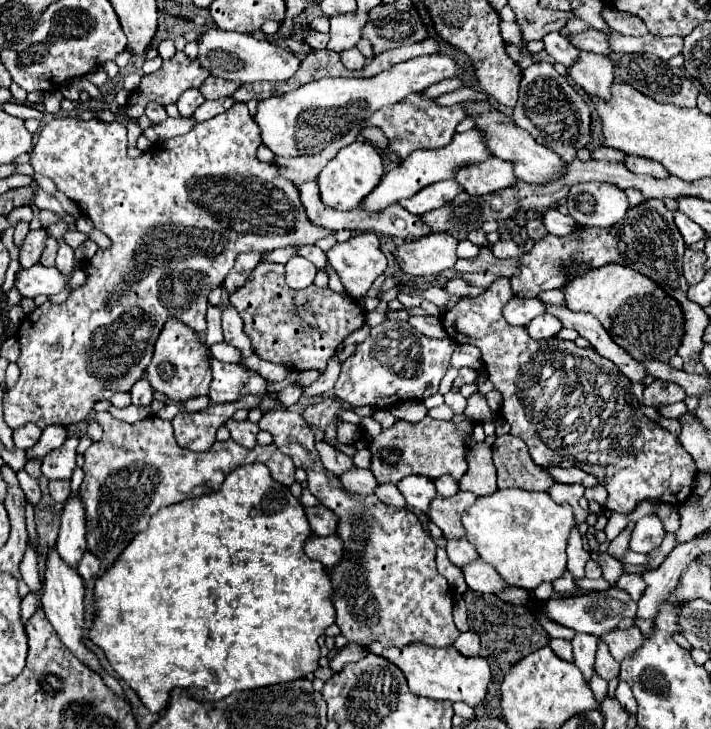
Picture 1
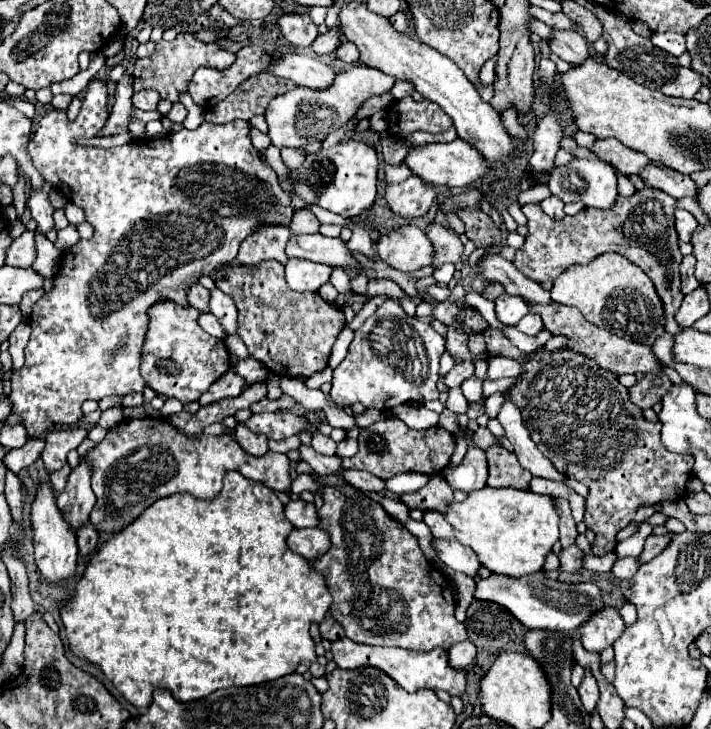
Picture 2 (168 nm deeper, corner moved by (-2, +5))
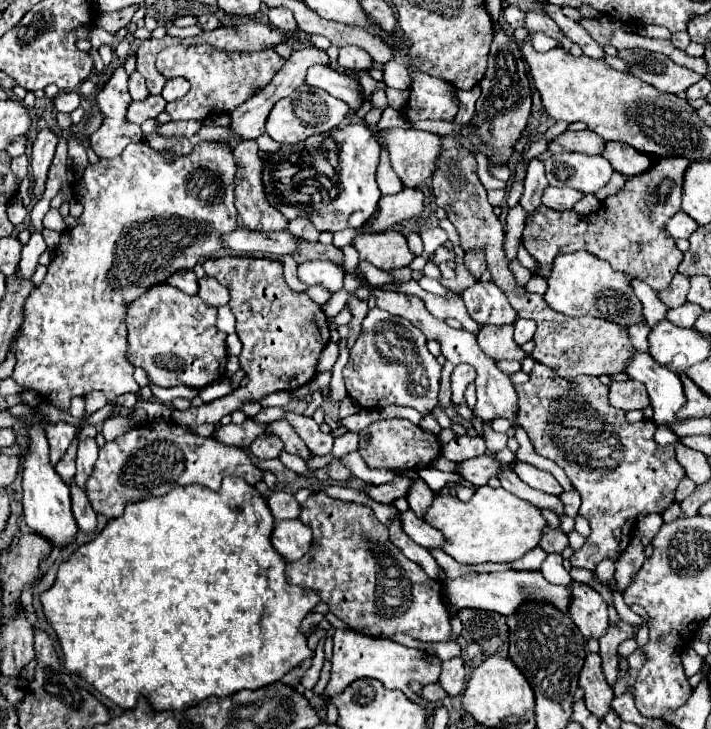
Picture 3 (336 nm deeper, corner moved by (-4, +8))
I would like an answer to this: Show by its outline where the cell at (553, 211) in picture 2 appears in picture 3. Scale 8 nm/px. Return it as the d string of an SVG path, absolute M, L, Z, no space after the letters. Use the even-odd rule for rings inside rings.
M547 186L545 192L543 192L541 202L543 202L543 206L549 206L553 210L571 210L573 204L581 198L583 198L583 194L579 194L577 190L567 188L567 186L563 186L563 188Z

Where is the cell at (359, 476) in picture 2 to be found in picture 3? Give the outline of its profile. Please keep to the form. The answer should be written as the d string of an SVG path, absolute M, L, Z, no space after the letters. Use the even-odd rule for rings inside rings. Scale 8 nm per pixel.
M331 460L331 464L329 464L329 476L331 476L333 480L337 480L337 482L347 482L353 474L351 474L349 468L345 468L345 466L339 464L337 460Z

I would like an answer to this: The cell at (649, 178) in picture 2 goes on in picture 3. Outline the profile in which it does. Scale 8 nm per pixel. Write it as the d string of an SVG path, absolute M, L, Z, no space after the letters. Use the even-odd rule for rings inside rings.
M607 142L603 156L611 162L611 166L621 172L623 176L639 176L653 166L653 158L647 154L639 154L631 150L631 146L623 146L617 142Z

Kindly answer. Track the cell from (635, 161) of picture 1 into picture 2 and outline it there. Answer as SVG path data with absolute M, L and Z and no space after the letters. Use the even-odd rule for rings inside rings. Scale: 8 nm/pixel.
M597 139L589 151L597 159L613 165L621 175L635 175L651 163L643 153L633 153L633 149L625 149L625 145L619 145L617 139Z

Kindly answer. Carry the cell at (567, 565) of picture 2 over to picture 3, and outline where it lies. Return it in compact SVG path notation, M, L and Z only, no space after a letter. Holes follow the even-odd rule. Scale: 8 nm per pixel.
M547 528L547 530L543 532L541 548L543 548L545 552L563 552L567 546L569 546L567 534L557 532L557 530L551 530L551 528Z

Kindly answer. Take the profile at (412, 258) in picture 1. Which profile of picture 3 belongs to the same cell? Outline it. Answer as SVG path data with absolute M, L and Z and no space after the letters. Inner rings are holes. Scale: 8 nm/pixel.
M397 230L357 234L353 246L359 250L361 260L367 260L381 270L405 268L415 258L415 254L407 246L407 238Z

